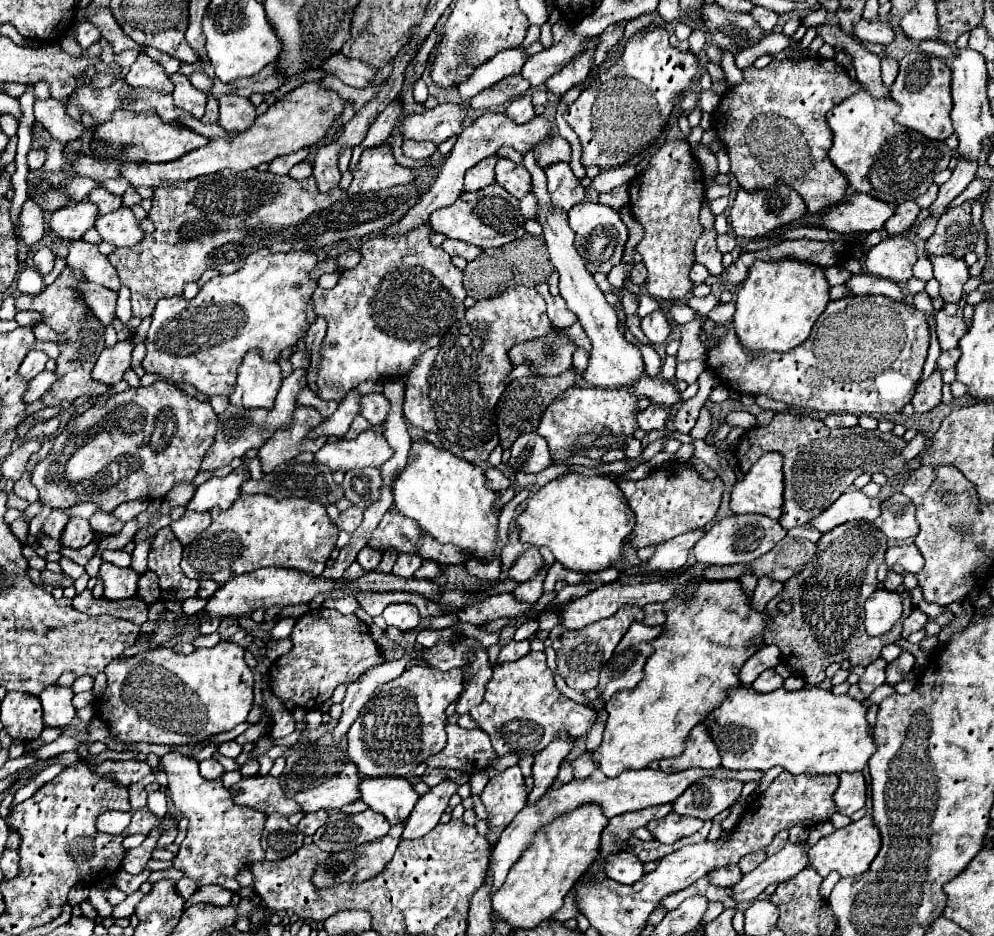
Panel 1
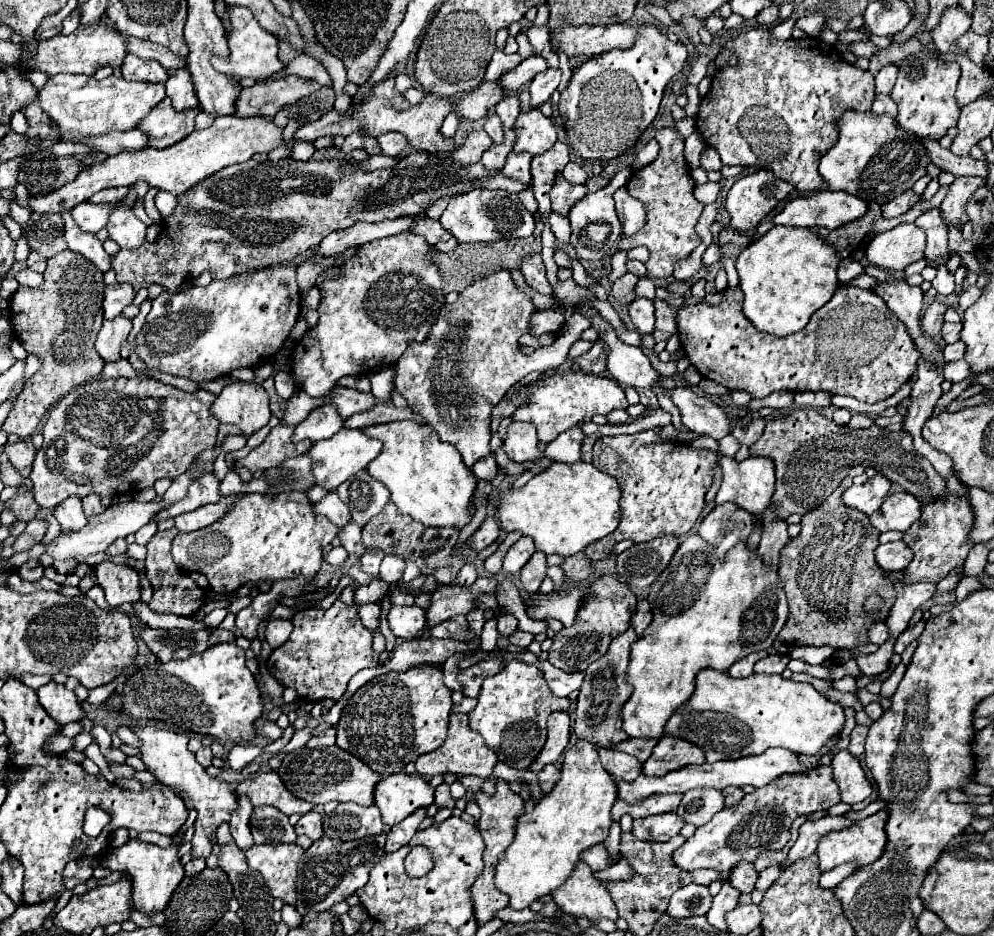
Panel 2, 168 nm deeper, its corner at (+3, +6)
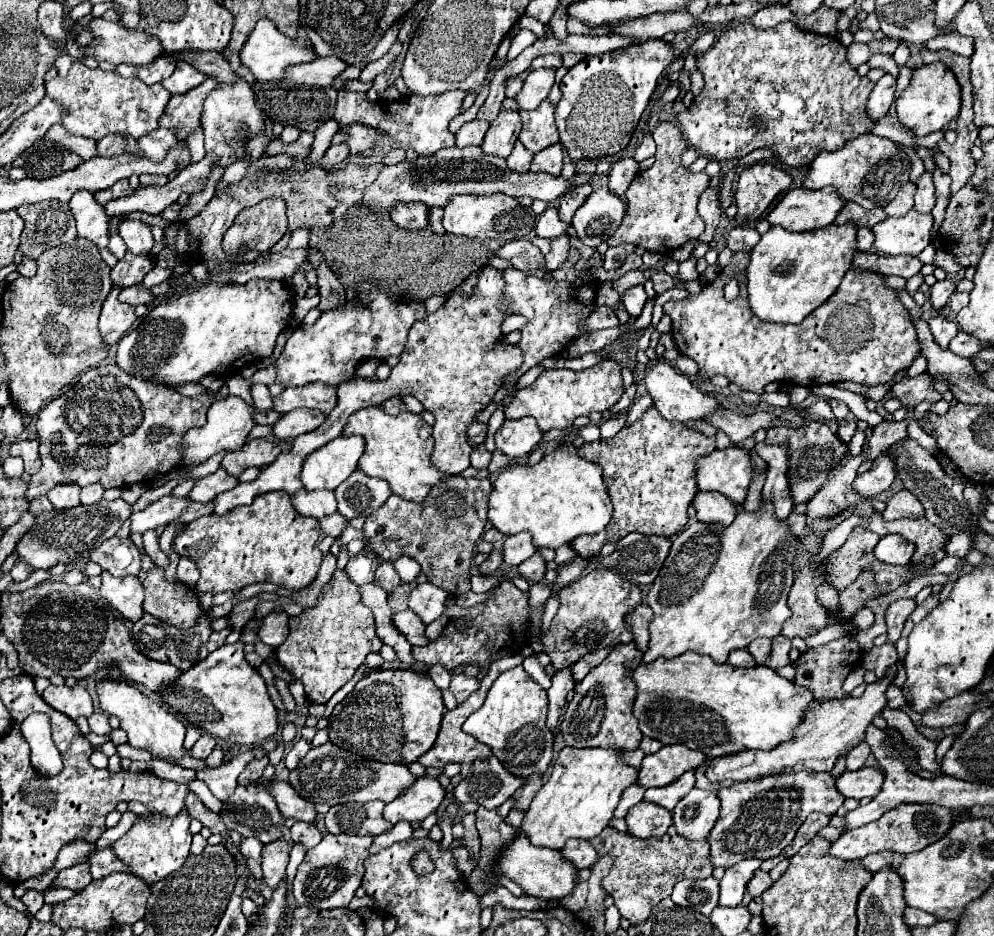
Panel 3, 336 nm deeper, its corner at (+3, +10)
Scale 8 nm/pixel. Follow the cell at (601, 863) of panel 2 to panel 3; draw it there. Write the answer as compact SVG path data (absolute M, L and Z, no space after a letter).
M569 840L569 844L561 848L561 856L565 856L565 860L575 864L575 868L579 870L589 868L589 864L597 860L597 852L587 840Z

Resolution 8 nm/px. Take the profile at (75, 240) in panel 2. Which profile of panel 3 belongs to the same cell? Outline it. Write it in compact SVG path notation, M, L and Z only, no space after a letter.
M81 190L71 198L69 208L77 220L79 236L93 240L97 248L105 248L109 240L109 232L107 232L109 216L105 216L105 208L97 204L95 196L91 192Z

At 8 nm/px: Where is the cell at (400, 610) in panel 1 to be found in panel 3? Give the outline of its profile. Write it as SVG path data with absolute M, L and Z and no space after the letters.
M405 610L405 612L395 614L393 624L409 640L411 646L425 646L425 644L429 644L427 636L425 636L425 624L419 620L419 616L413 610Z

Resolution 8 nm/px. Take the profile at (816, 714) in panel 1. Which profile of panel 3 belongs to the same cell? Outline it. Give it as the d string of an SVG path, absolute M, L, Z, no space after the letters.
M685 652L675 658L657 658L649 664L639 664L629 672L637 686L633 716L639 720L643 736L655 738L661 744L683 744L691 750L701 750L707 756L727 756L741 750L771 750L777 744L793 738L793 728L801 724L813 694L807 688L781 678L767 666L749 670L733 668L731 664L717 664L709 656Z

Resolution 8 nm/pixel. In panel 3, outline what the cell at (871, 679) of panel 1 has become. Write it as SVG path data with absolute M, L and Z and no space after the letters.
M897 600L893 602L887 612L885 612L885 622L887 622L887 636L889 642L897 642L901 638L901 628L905 624L905 620L909 618L909 614L915 610L915 600Z

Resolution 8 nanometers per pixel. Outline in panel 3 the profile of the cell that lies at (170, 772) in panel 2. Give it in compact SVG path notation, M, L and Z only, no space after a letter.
M101 680L97 684L97 696L99 704L105 714L113 714L121 720L121 728L129 736L129 744L133 748L149 750L155 756L163 758L175 758L179 760L183 756L183 740L185 740L185 726L177 716L167 712L161 704L153 702L149 696L139 692L135 686L127 684L125 680Z

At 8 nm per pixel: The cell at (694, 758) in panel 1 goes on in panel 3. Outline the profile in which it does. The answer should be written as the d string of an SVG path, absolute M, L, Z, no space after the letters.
M681 744L663 746L659 752L649 754L641 762L639 784L643 788L661 788L675 782L687 770L695 770L705 762L701 750L691 750Z

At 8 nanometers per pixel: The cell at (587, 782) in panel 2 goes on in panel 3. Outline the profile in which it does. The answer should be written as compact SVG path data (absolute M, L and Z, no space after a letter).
M569 748L559 752L553 772L541 786L525 814L521 830L531 844L545 848L563 848L569 838L595 838L613 818L625 788L637 782L637 768L625 764L617 748Z

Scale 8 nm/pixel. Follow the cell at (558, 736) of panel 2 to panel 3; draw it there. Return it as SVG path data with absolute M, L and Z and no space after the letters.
M565 668L565 670L559 670L553 678L551 678L551 688L547 690L547 696L549 696L549 716L547 716L547 726L557 734L557 724L559 724L559 716L563 712L563 706L565 706L565 696L567 692L575 686L575 680L573 680L573 672L571 668Z

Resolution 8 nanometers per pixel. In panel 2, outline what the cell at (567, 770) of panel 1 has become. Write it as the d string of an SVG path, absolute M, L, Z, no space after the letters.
M547 764L547 766L541 770L541 774L537 776L541 790L543 790L545 794L551 792L553 786L559 782L559 776L561 776L561 768L557 768L555 764Z

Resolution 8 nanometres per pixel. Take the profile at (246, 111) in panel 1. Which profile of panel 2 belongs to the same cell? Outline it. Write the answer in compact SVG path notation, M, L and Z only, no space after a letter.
M285 76L275 82L255 84L251 88L243 88L239 98L235 100L235 116L269 116L273 118L275 112L285 106L293 104L295 100L309 96L311 92L319 90L317 82L307 82L299 76Z

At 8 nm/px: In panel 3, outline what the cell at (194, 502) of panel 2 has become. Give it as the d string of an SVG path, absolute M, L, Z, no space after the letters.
M163 496L161 500L153 502L141 512L131 514L131 532L147 532L155 530L157 526L167 526L171 520L175 520L187 506L191 504L189 498L173 498Z

